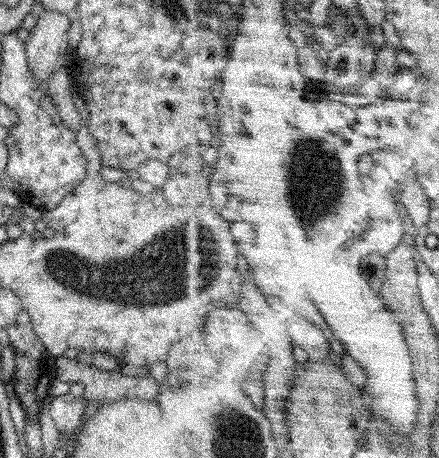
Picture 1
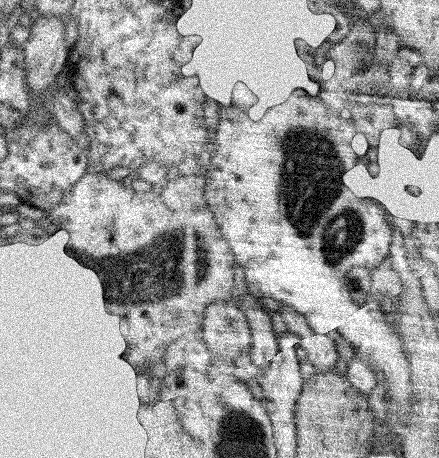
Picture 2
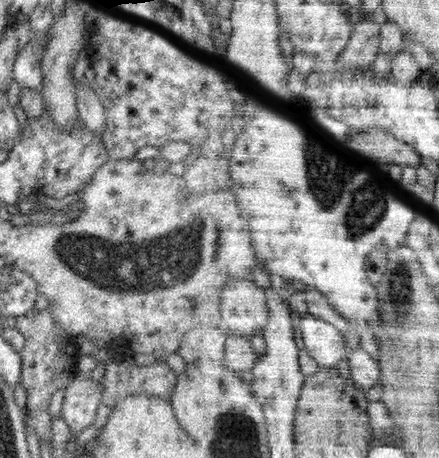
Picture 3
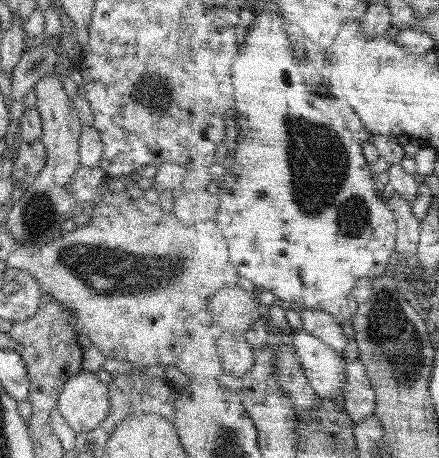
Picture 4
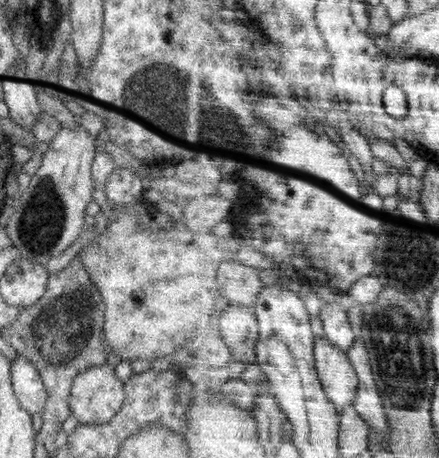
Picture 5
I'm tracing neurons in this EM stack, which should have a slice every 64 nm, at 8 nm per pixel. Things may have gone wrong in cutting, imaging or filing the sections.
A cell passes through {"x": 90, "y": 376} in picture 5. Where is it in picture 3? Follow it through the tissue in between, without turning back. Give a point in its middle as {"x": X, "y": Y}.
{"x": 81, "y": 401}

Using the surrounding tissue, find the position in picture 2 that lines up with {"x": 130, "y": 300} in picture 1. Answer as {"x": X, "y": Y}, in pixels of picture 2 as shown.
{"x": 127, "y": 298}

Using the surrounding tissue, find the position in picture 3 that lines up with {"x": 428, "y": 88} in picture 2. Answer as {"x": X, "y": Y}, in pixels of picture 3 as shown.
{"x": 430, "y": 95}

